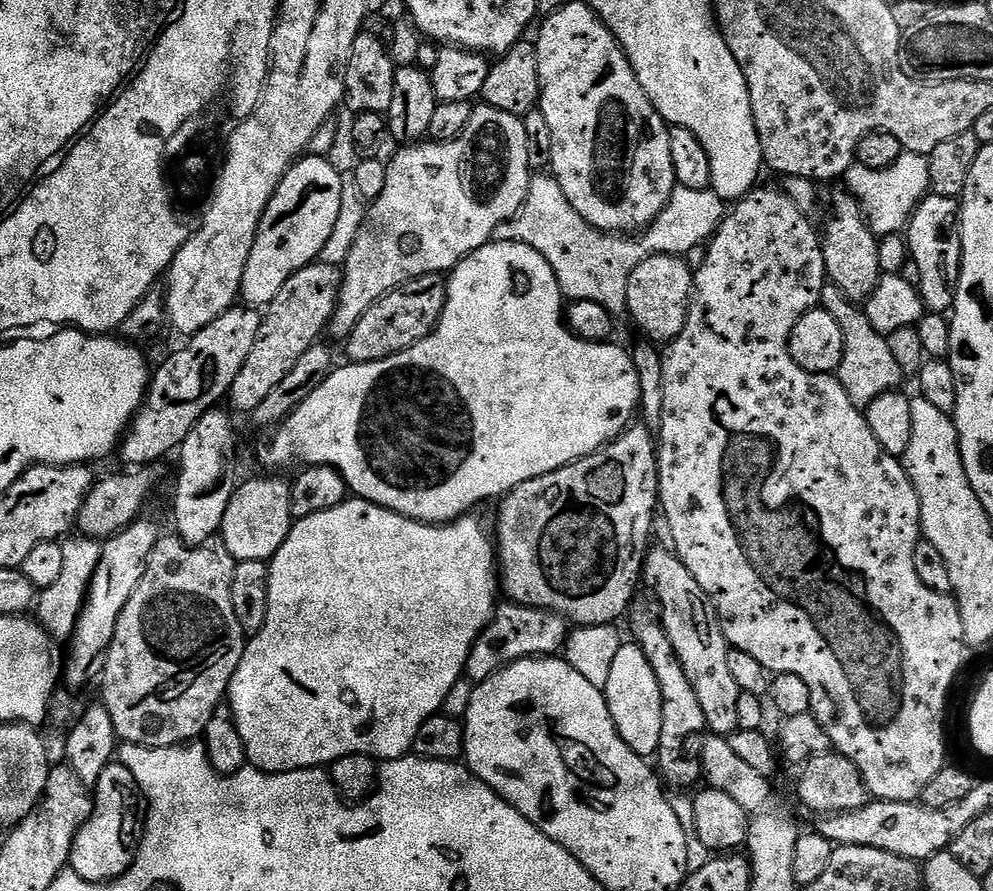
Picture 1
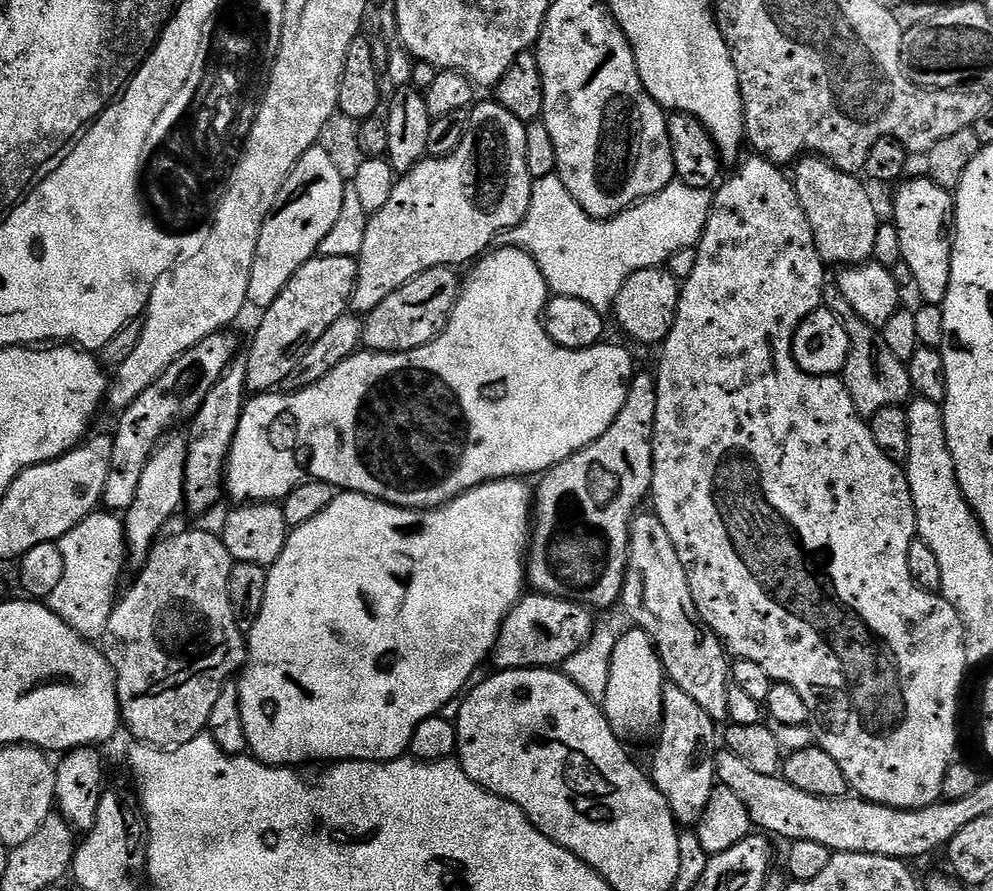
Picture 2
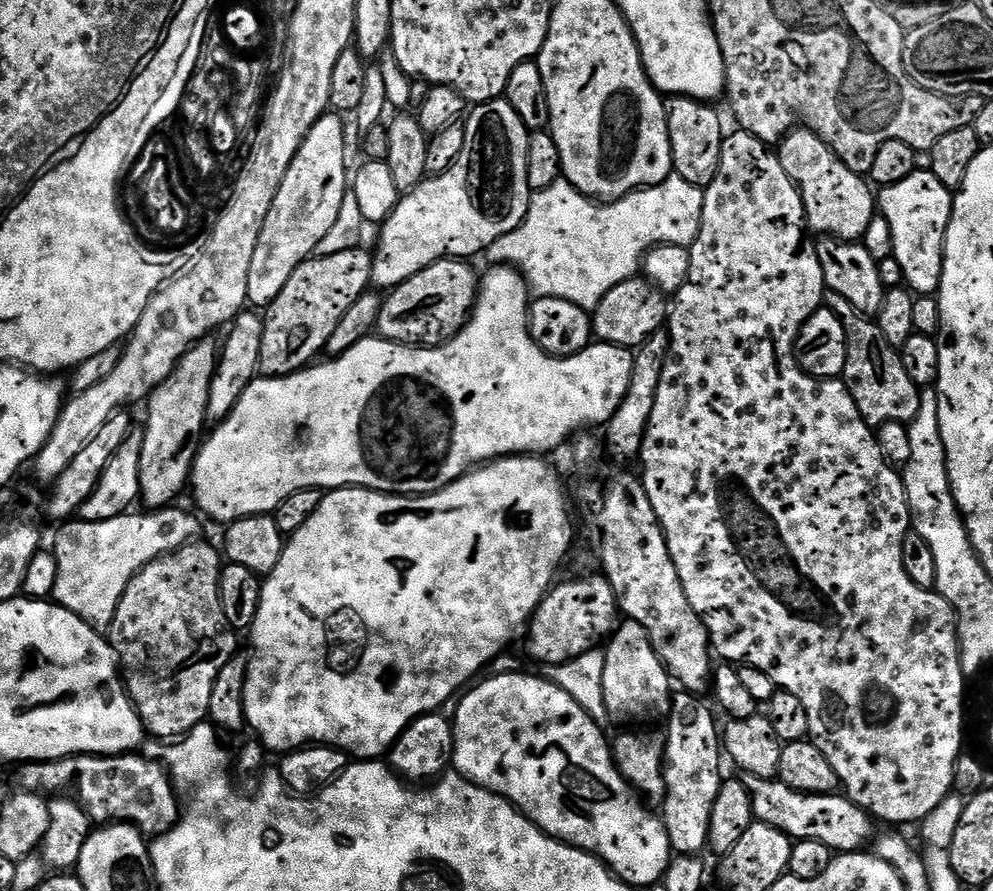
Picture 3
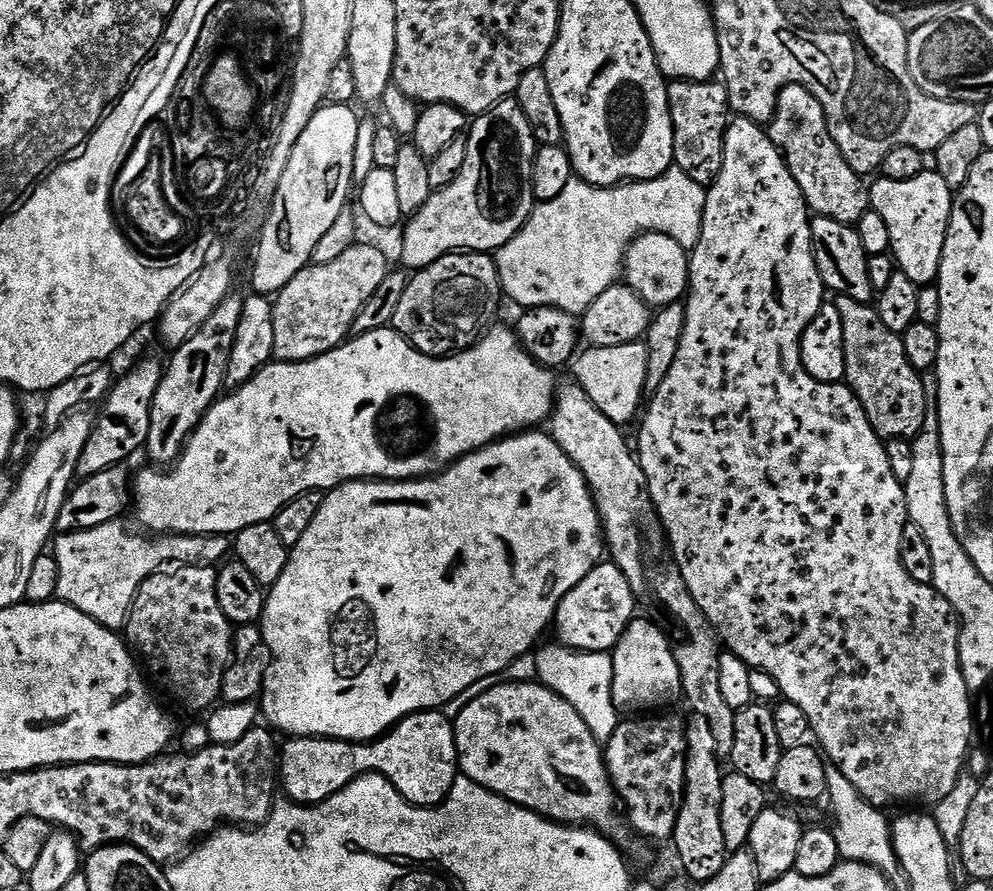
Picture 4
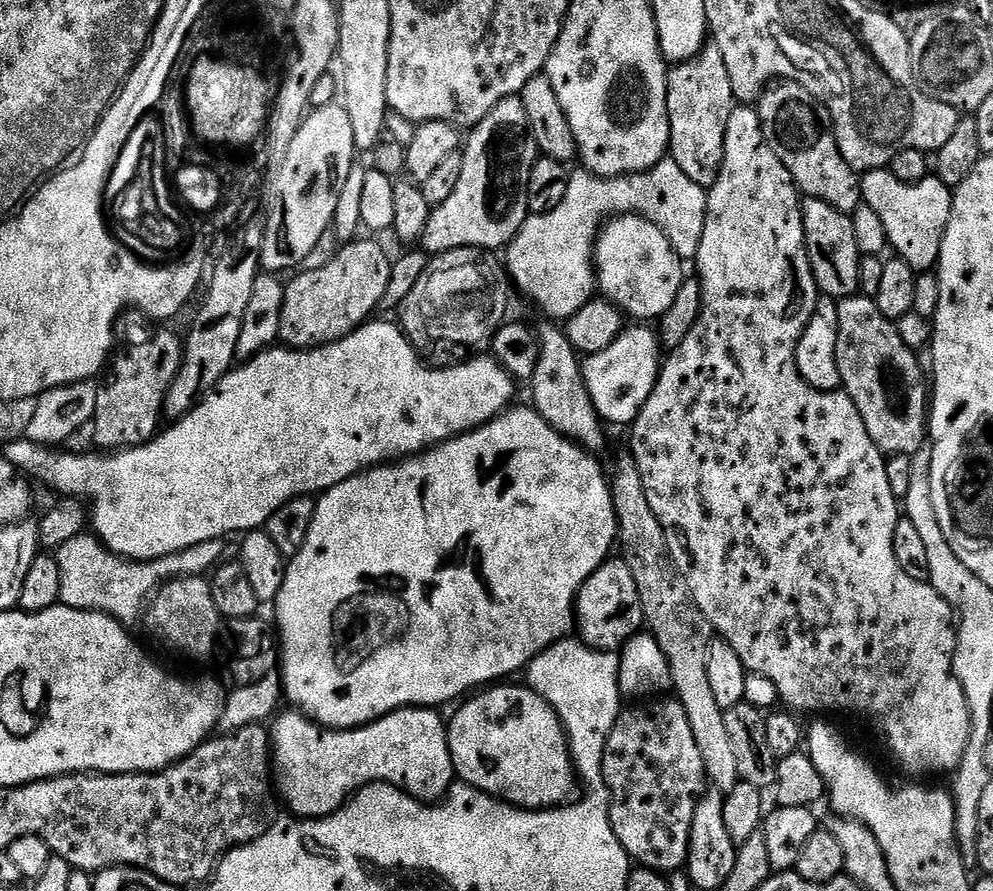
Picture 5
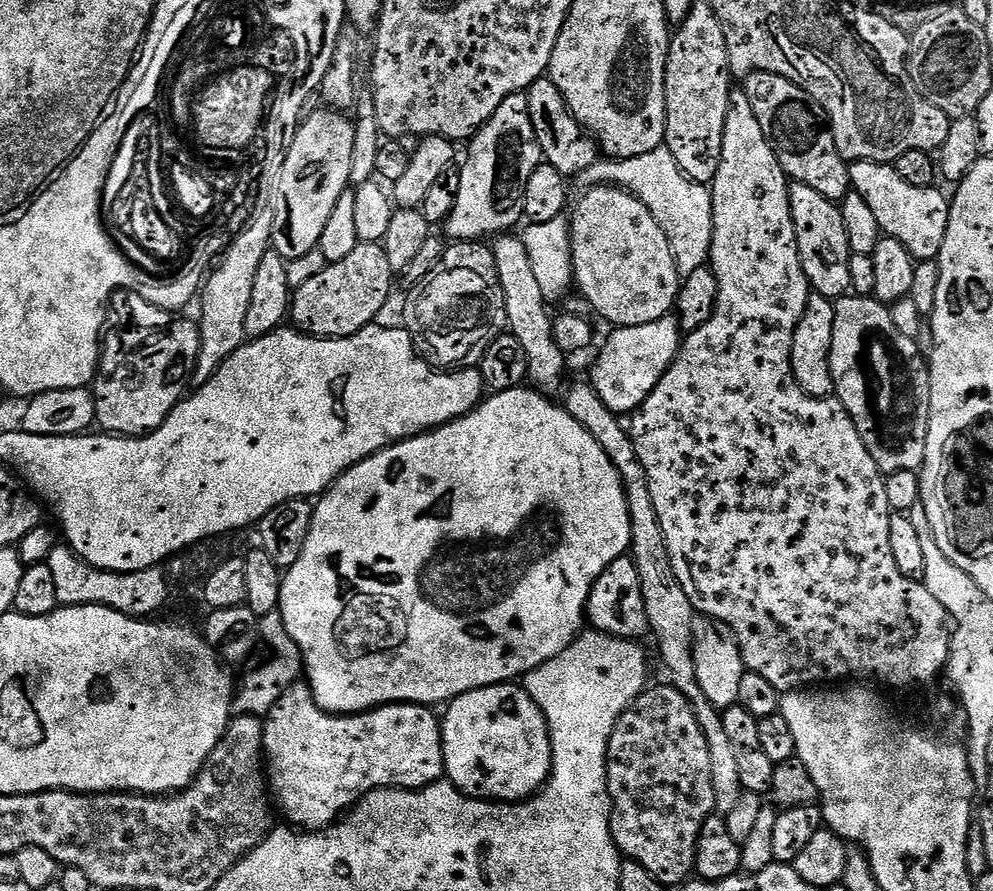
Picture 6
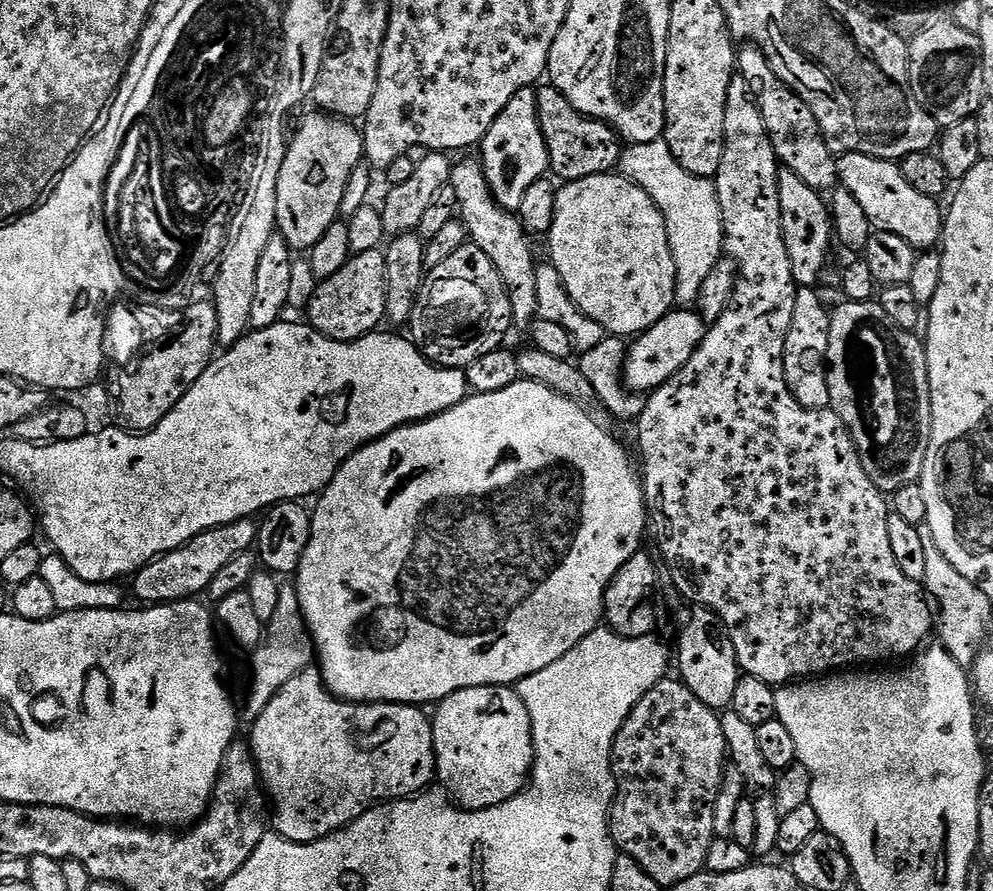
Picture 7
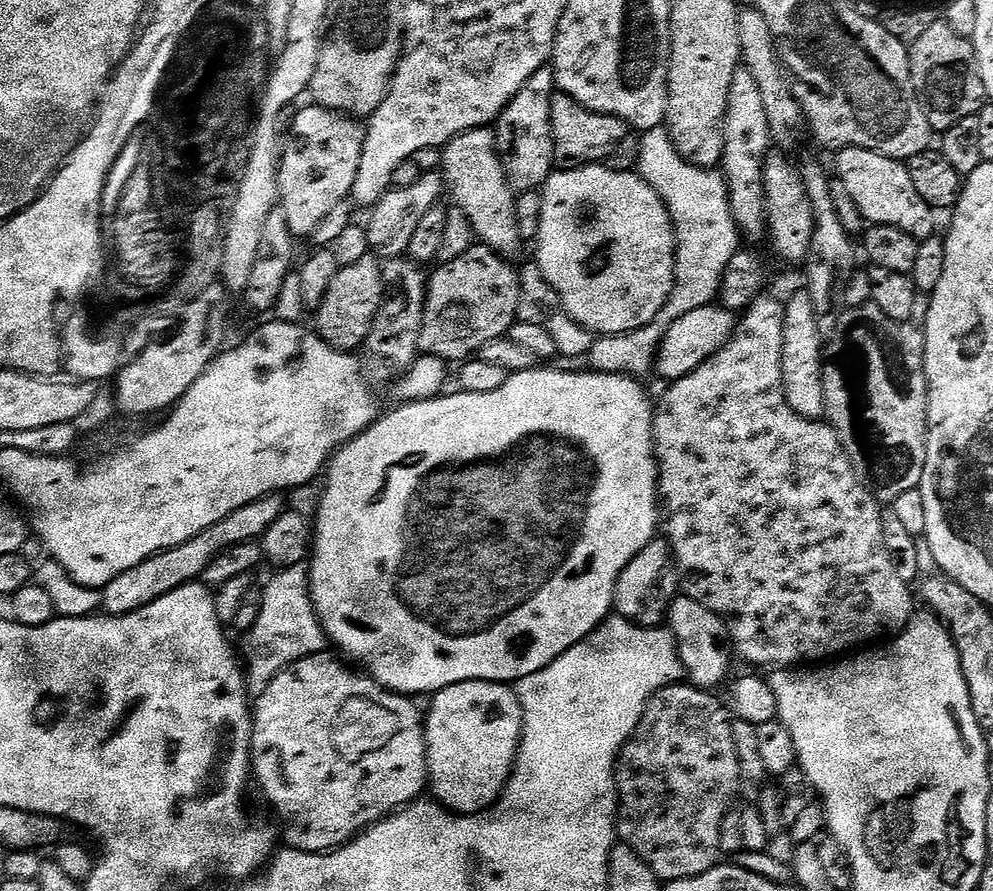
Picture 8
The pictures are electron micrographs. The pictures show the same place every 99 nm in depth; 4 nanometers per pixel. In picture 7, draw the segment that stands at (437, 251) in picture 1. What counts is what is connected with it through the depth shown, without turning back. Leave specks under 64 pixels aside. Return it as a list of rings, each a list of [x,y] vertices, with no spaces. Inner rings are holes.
[[[523,88],[506,102],[506,110],[494,118],[494,126],[484,135],[478,148],[478,156],[484,173],[490,182],[494,198],[507,212],[519,213],[522,197],[536,180],[545,179],[548,167],[548,151],[542,138],[542,126],[538,126],[538,102],[536,88]]]

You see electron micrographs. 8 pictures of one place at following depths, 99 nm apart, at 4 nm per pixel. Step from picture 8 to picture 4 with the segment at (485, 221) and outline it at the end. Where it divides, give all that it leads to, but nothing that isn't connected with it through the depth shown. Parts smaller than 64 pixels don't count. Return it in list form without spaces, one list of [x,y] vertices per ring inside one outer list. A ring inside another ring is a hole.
[[[579,382],[561,383],[556,389],[550,435],[558,446],[578,466],[592,491],[592,501],[600,515],[602,535],[606,541],[606,552],[611,563],[626,574],[630,586],[637,590],[644,584],[644,527],[653,523],[654,509],[648,498],[648,483],[637,453],[624,437],[625,429],[610,422],[598,406],[586,394]]]

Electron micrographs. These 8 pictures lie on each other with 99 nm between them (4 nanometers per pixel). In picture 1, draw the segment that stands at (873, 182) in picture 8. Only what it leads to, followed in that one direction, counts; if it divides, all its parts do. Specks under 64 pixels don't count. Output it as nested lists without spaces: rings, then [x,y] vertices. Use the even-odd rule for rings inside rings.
[[[927,195],[916,207],[916,213],[908,221],[906,229],[908,251],[910,259],[918,262],[922,273],[922,282],[919,286],[920,296],[924,300],[924,307],[928,312],[947,313],[955,305],[958,282],[960,281],[960,267],[964,247],[960,241],[960,206],[956,200],[941,196]]]

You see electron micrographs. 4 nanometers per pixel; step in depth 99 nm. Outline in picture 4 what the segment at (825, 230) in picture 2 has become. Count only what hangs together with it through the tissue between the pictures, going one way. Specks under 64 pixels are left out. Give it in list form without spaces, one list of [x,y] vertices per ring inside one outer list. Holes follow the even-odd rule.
[[[788,84],[776,97],[776,114],[767,125],[768,136],[784,156],[798,190],[806,198],[809,209],[817,216],[834,218],[853,226],[859,225],[862,214],[870,211],[870,188],[861,176],[842,158],[838,142],[828,129],[828,119],[822,110],[822,102],[797,84]]]

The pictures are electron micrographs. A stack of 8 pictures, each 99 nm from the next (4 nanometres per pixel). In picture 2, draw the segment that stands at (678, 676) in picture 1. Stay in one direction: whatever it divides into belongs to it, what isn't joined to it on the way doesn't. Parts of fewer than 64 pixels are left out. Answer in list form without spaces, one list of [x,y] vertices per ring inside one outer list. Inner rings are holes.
[[[671,682],[665,683],[664,720],[655,744],[656,757],[650,767],[652,780],[666,798],[677,825],[694,826],[702,818],[702,810],[706,808],[706,802],[718,783],[715,759],[709,758],[718,748],[717,721],[712,720],[710,714],[706,714],[706,710],[702,710],[690,694],[686,694],[686,690]]]

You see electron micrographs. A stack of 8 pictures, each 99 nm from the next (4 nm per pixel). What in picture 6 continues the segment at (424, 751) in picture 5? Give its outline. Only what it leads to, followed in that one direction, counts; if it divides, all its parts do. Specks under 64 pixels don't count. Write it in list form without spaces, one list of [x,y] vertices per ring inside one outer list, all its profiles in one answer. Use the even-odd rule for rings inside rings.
[[[296,683],[278,698],[264,720],[266,779],[275,807],[284,811],[289,825],[318,832],[335,824],[375,788],[415,790],[441,779],[445,775],[441,721],[432,712],[435,711],[423,704],[386,704],[366,712],[333,714],[317,706],[307,683]]]

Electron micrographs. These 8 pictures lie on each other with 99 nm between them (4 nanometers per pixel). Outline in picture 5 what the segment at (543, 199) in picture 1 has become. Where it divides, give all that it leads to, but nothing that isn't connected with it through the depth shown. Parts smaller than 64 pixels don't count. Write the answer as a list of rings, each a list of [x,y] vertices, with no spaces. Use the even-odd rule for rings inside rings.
[[[665,158],[645,172],[633,176],[595,176],[587,170],[573,171],[568,177],[566,195],[554,210],[549,212],[533,212],[528,215],[524,225],[518,230],[512,243],[507,245],[506,272],[511,283],[520,287],[524,296],[532,300],[576,300],[583,302],[593,299],[597,291],[596,265],[594,253],[596,238],[605,223],[618,216],[635,214],[644,216],[654,226],[666,234],[666,238],[680,255],[681,261],[695,261],[698,246],[702,246],[702,230],[706,226],[706,210],[708,209],[708,194],[698,182],[690,182],[686,174],[682,174],[682,166],[675,164],[671,158]]]

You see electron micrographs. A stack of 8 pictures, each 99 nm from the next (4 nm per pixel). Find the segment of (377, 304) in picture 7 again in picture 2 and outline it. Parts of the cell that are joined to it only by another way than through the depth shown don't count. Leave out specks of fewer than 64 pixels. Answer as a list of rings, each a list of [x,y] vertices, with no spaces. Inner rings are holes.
[[[313,256],[296,271],[290,282],[286,282],[282,294],[274,298],[272,305],[263,309],[261,316],[264,317],[256,328],[252,349],[246,353],[249,393],[259,394],[279,389],[290,370],[294,370],[294,366],[298,366],[298,361],[305,356],[306,350],[310,350],[310,346],[322,338],[323,332],[333,322],[338,322],[338,318],[346,315],[358,278],[356,262],[357,257],[354,256]]]

